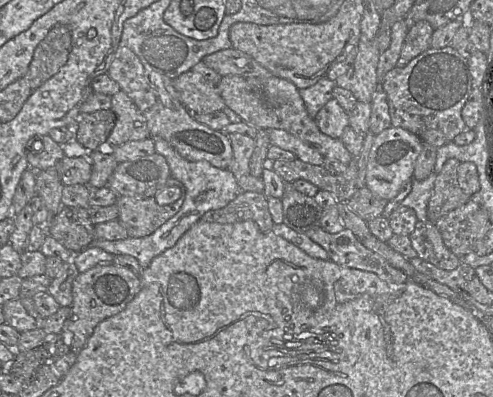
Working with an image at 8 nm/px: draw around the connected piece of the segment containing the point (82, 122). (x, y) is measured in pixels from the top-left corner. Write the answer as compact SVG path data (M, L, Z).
M111 109L81 114L75 125L75 140L89 152L107 145L107 139L113 130L116 115Z

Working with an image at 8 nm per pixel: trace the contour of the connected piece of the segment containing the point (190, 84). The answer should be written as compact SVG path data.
M193 70L178 76L174 87L182 105L193 115L223 111L226 107L218 86Z

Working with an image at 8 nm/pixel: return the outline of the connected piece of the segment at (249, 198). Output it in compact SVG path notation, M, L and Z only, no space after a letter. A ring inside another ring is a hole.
M240 192L227 206L206 212L200 221L231 224L253 221L261 232L271 232L274 222L268 208L267 197L257 192Z

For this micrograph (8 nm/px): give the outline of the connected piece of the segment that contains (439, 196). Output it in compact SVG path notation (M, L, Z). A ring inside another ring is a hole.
M451 158L446 161L442 170L437 174L433 194L428 202L427 216L435 223L440 217L463 206L470 199L459 186L458 166L460 161Z

